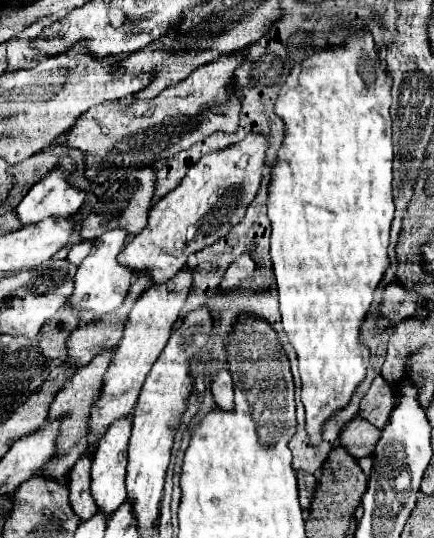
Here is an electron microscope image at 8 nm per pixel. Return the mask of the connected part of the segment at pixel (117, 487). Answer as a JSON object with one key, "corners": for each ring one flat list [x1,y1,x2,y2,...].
{"corners":[[130,417,116,421,104,439,98,445,98,451,94,453,92,459,92,469,90,469,90,495,94,497,94,503,98,505,98,511,106,517,112,517,112,513,126,501,126,485,124,485,124,473,126,473,126,449,128,449,128,439,130,439]]}

